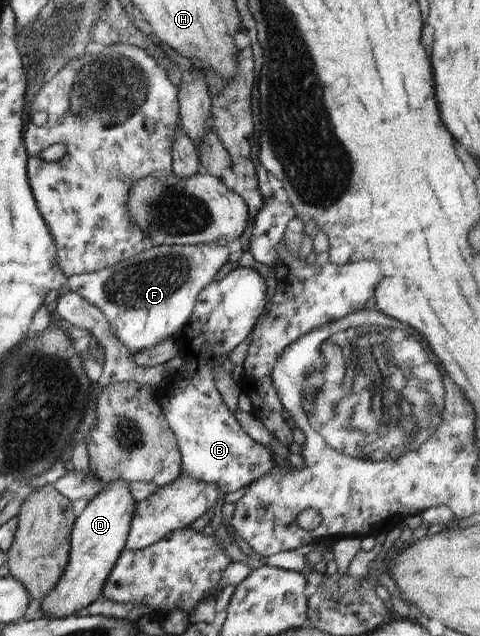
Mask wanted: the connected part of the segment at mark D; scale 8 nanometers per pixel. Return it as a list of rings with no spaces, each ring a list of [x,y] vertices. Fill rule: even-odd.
[[[127,482],[108,484],[98,496],[92,498],[85,510],[76,518],[71,530],[70,551],[64,575],[58,585],[40,601],[44,617],[65,618],[80,613],[88,605],[101,598],[106,578],[112,572],[118,556],[125,549],[134,507],[134,500]]]

